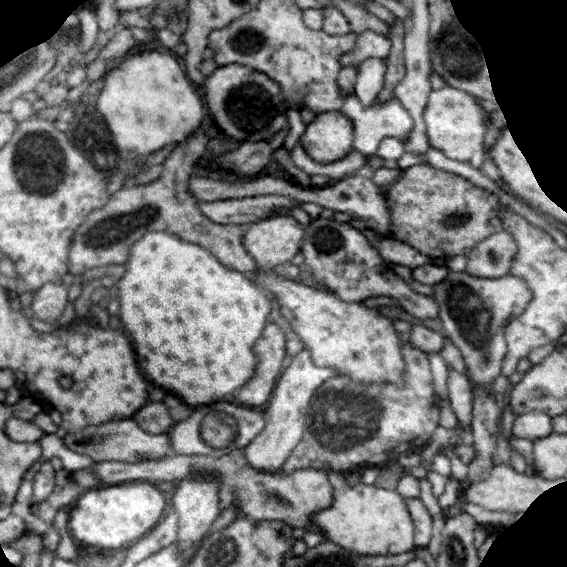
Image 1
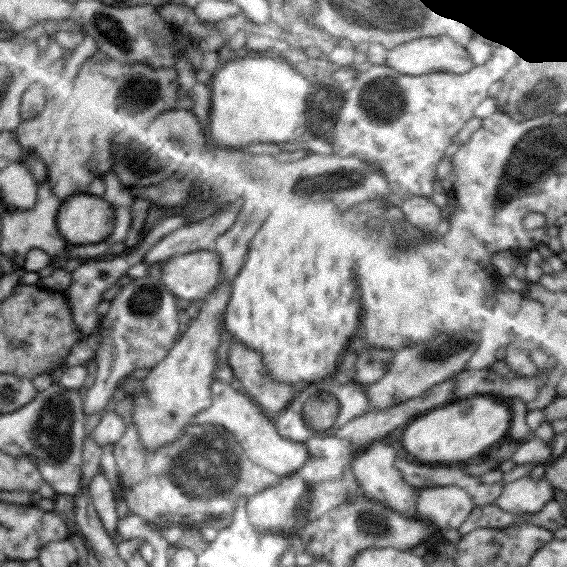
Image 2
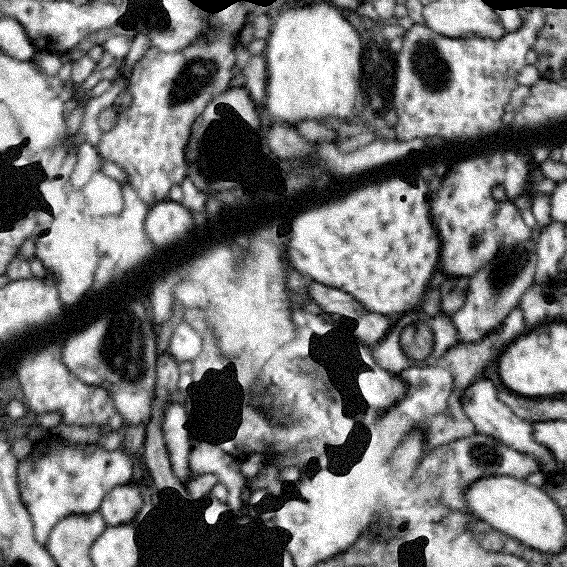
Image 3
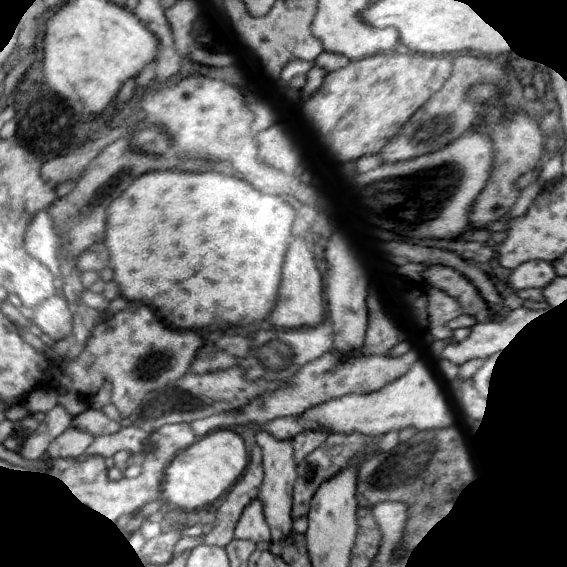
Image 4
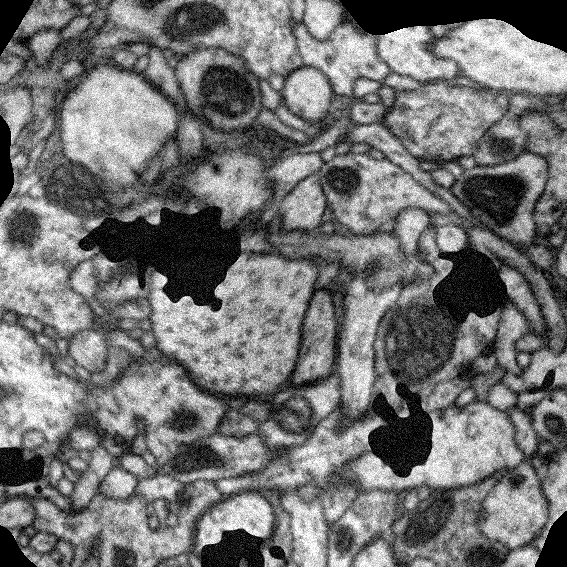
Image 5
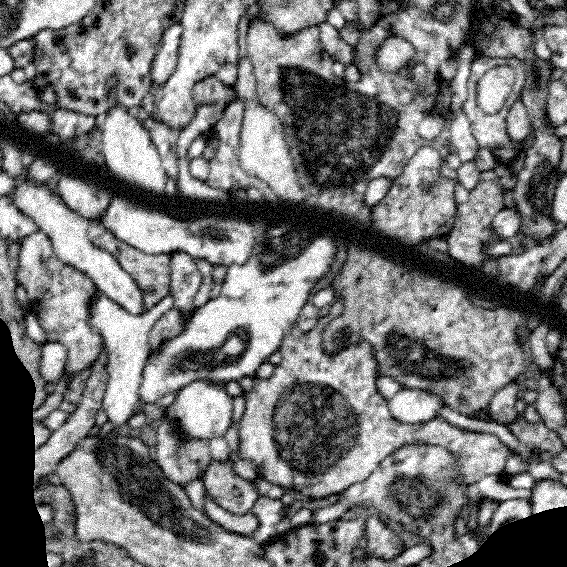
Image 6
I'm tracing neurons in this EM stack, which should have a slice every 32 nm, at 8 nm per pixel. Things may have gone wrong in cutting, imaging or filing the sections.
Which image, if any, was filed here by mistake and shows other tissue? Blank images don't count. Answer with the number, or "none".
6

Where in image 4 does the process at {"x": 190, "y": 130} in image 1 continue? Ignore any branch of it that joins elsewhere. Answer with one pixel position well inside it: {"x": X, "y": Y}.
{"x": 94, "y": 48}

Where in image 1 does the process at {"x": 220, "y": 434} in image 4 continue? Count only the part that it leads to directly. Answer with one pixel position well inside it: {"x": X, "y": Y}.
{"x": 111, "y": 518}

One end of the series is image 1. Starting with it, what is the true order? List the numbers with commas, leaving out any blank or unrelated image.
1, 2, 3, 5, 4

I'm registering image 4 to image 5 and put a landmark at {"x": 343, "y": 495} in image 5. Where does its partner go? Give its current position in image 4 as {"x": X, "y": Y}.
{"x": 317, "y": 432}

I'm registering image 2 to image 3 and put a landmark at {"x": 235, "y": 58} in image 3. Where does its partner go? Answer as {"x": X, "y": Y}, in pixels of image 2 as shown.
{"x": 181, "y": 83}

